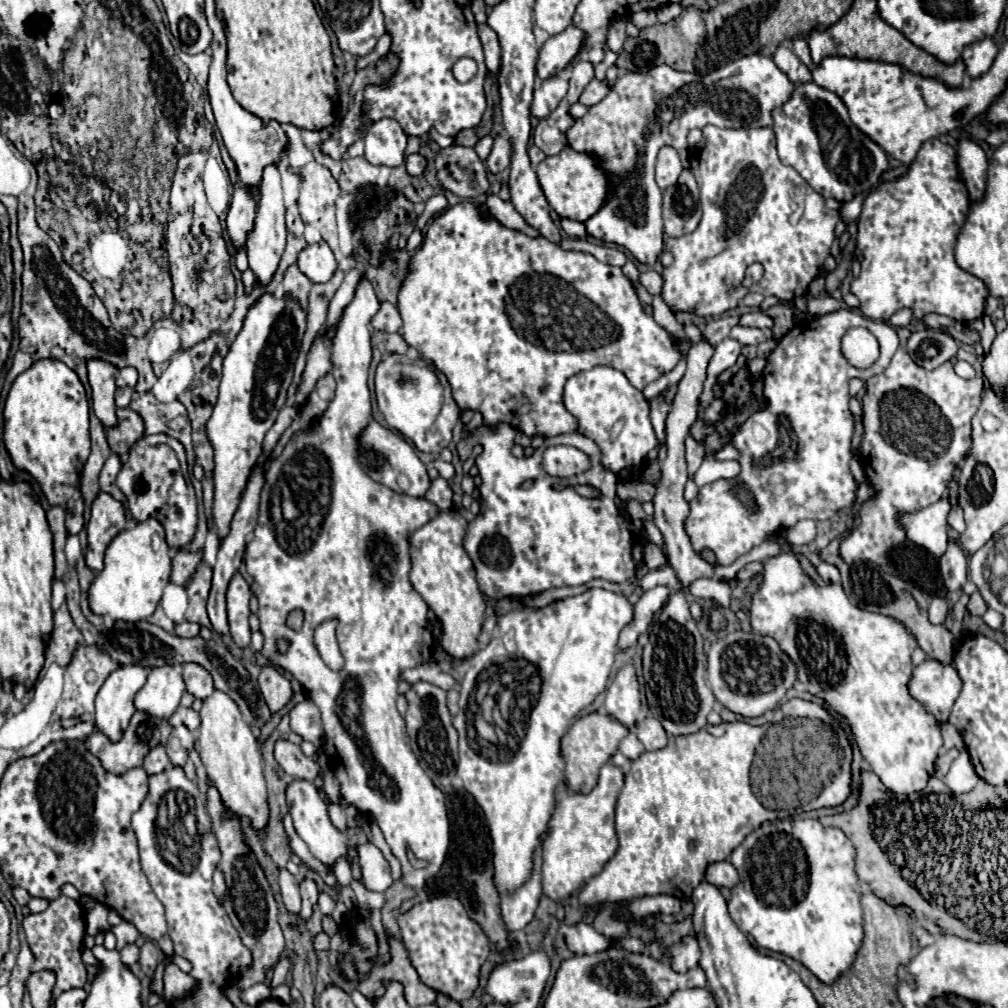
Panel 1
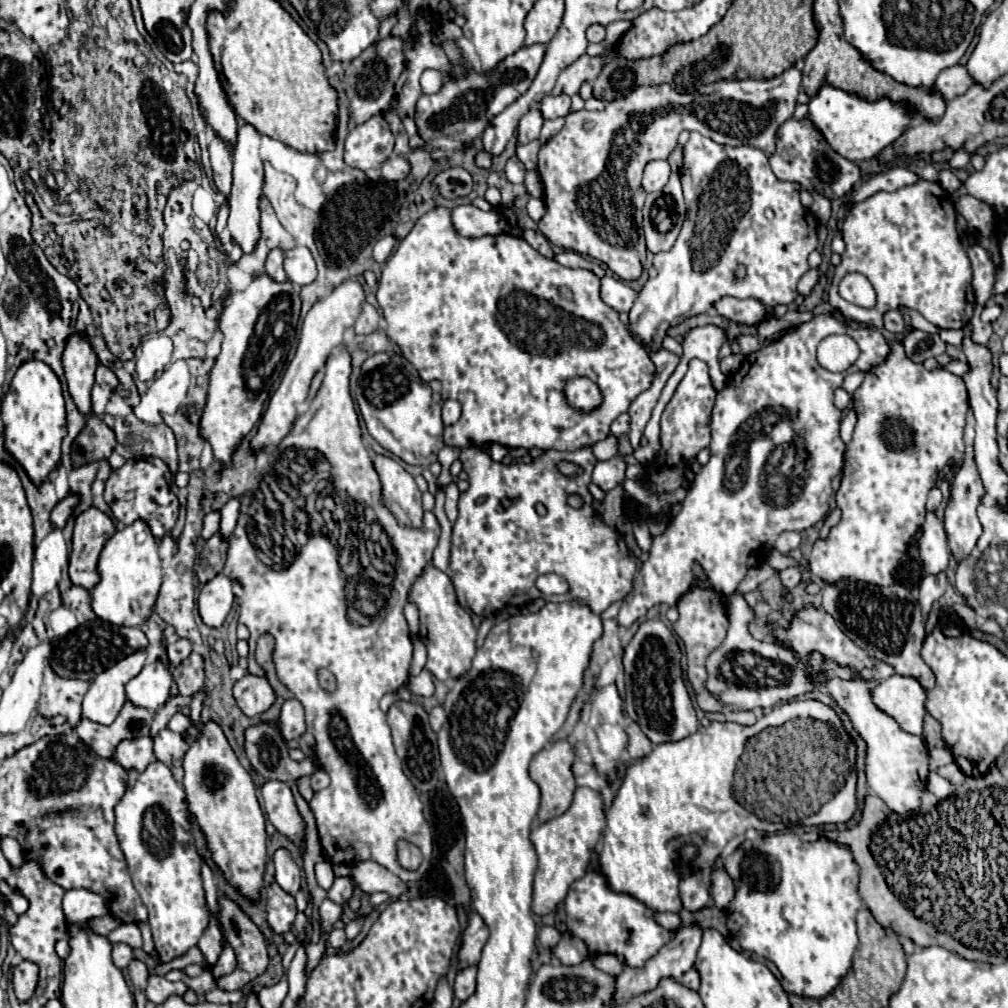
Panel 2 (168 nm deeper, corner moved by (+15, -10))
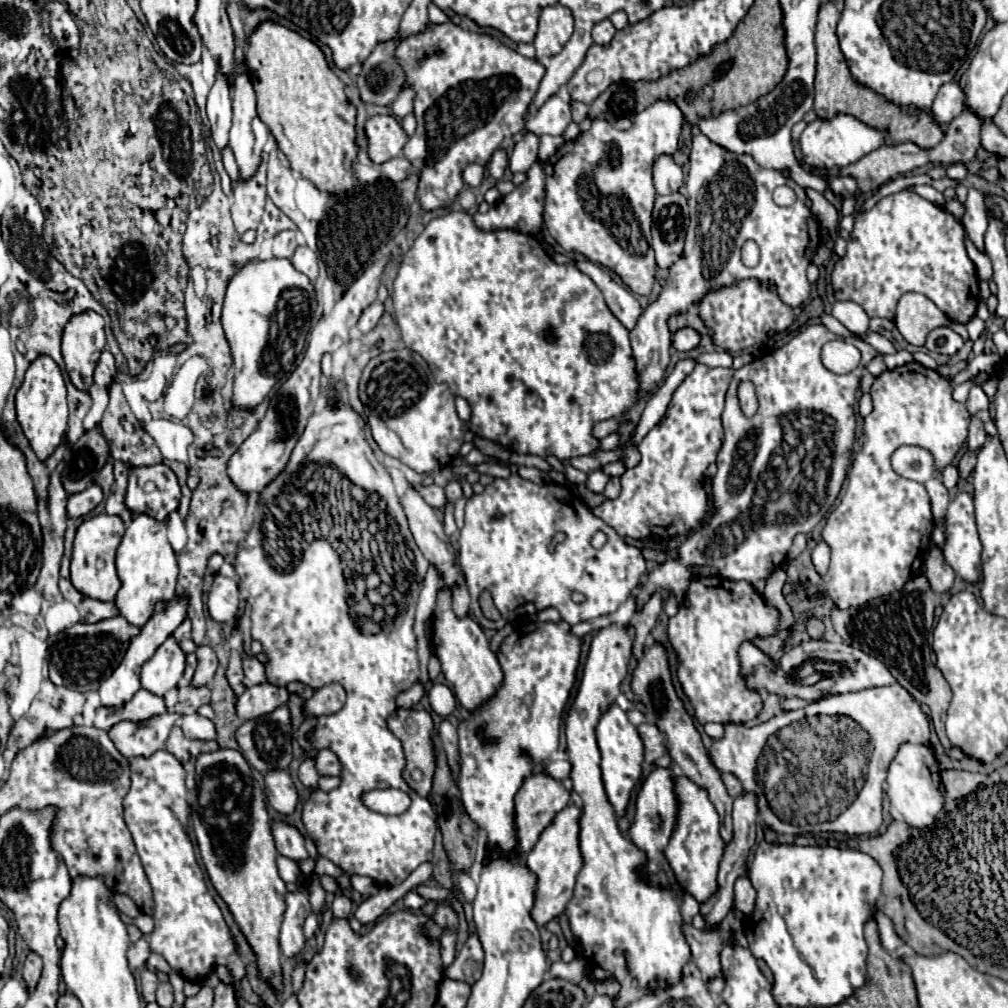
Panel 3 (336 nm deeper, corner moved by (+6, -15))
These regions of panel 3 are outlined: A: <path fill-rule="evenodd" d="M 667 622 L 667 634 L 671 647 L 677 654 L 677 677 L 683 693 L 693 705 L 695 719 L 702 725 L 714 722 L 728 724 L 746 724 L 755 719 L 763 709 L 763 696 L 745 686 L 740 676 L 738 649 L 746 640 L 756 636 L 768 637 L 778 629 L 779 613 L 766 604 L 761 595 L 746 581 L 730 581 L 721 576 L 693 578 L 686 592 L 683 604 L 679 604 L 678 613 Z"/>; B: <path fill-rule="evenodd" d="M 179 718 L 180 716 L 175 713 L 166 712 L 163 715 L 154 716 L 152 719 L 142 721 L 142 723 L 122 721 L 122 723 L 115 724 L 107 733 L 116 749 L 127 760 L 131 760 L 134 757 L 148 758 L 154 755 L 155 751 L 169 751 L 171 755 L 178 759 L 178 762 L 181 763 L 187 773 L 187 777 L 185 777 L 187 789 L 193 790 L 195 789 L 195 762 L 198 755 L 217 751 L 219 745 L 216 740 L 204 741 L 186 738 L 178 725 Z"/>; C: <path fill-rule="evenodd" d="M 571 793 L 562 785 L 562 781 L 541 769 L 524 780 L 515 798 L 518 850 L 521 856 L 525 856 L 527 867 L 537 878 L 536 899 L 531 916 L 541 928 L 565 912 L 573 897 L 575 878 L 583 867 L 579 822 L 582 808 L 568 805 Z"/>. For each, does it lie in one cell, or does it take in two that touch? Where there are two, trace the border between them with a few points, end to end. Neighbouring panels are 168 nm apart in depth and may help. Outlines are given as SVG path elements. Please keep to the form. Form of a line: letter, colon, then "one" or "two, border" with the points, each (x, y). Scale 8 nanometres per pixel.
A: one
B: two, border (177, 725), (169, 731), (164, 743), (165, 749)
C: two, border (568, 805), (554, 817), (553, 821), (539, 835), (526, 856)

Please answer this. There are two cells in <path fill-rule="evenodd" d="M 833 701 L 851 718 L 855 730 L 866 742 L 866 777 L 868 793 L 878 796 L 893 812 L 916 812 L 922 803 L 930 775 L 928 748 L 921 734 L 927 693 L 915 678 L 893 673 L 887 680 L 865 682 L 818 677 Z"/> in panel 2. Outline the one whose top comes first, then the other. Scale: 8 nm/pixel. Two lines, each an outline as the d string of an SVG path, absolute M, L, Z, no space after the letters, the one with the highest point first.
M893 673L872 688L872 702L909 734L921 735L927 693L915 678Z
M818 677L828 689L833 701L851 718L855 730L866 742L866 777L868 793L878 796L893 812L906 815L916 812L922 803L930 775L928 748L921 735L902 730L895 719L881 712L872 702L872 688L878 682L842 680L837 677Z

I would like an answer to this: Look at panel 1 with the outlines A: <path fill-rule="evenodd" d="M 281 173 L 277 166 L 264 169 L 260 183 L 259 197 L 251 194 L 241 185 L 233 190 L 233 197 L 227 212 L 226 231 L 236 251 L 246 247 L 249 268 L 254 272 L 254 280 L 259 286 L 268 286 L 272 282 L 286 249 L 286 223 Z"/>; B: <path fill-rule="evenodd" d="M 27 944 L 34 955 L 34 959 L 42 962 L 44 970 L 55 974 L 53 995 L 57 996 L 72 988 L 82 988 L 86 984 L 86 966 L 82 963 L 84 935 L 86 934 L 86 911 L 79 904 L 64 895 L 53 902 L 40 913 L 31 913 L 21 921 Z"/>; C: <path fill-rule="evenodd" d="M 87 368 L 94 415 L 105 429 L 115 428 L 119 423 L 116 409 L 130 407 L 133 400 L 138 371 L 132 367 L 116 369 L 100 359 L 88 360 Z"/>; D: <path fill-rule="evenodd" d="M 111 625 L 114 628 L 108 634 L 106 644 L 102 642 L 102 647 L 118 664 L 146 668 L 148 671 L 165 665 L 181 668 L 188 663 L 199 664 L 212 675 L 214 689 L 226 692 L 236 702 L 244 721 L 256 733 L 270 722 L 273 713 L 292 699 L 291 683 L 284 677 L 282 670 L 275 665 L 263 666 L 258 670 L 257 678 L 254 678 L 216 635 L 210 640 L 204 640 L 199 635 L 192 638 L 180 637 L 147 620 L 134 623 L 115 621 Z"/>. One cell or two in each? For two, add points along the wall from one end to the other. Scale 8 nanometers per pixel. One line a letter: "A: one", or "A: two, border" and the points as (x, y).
A: two, border (257, 197), (253, 227), (247, 235), (245, 246)
B: one
C: two, border (117, 369), (114, 392), (114, 403), (117, 407)
D: two, border (257, 678), (260, 695), (272, 713)

